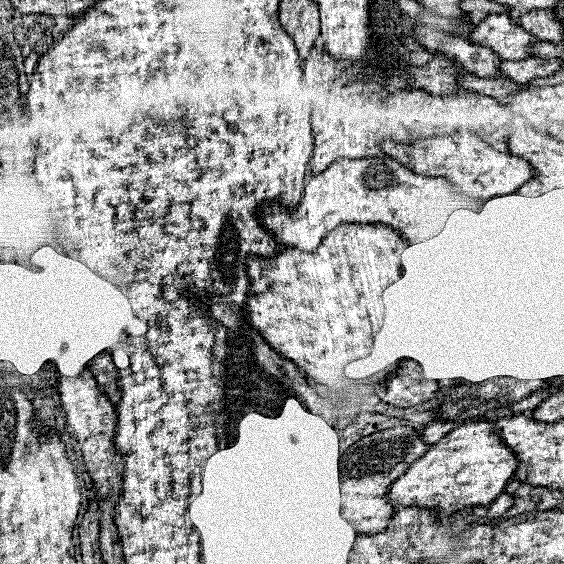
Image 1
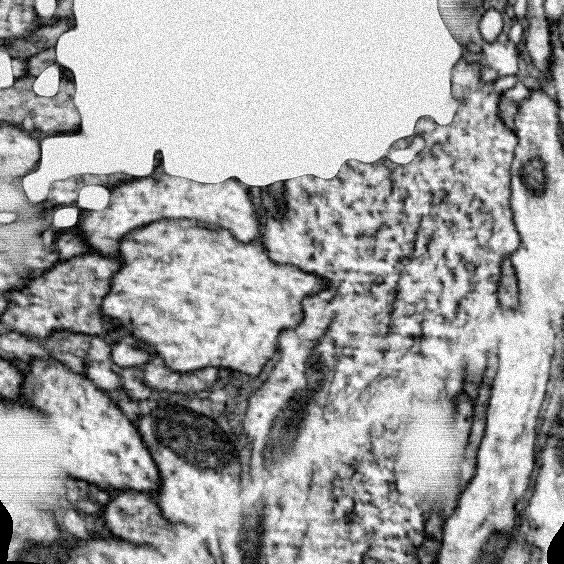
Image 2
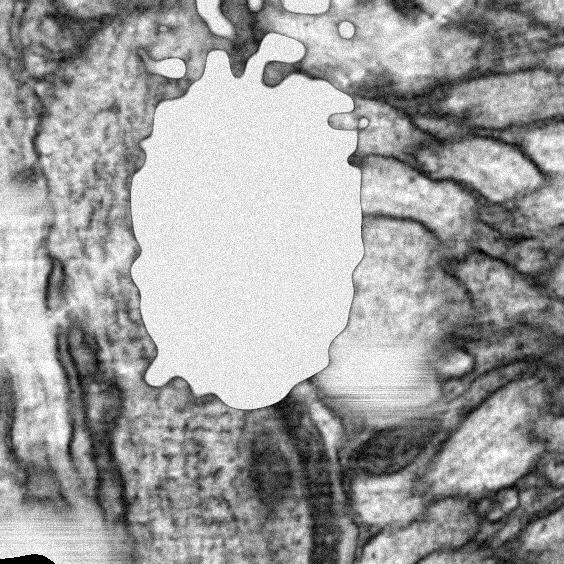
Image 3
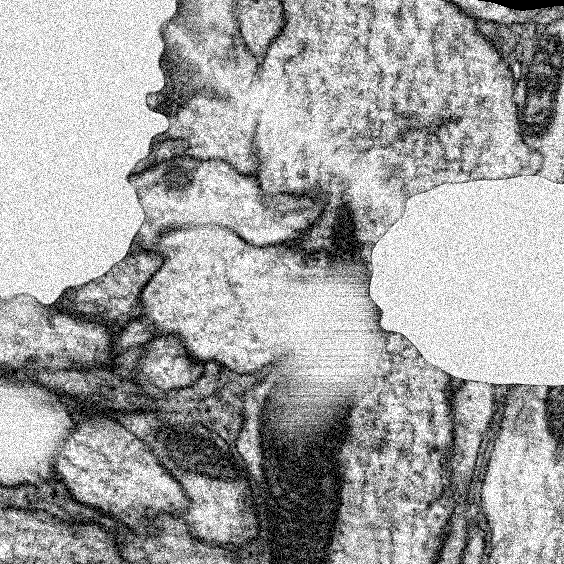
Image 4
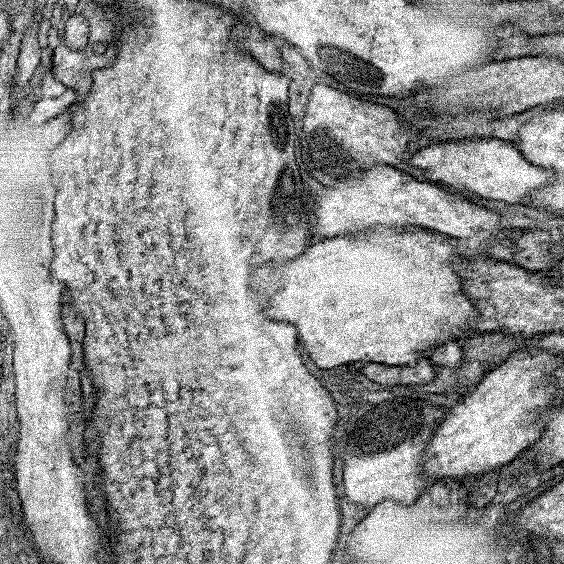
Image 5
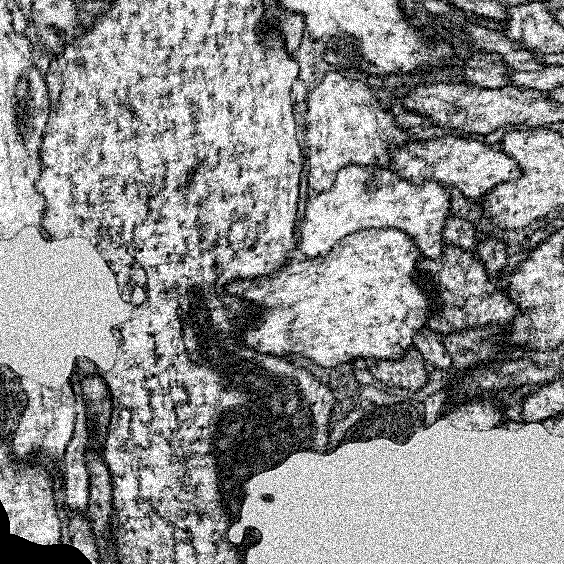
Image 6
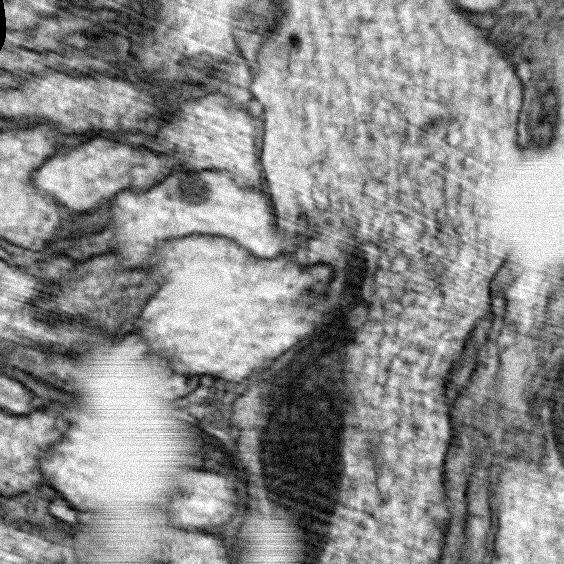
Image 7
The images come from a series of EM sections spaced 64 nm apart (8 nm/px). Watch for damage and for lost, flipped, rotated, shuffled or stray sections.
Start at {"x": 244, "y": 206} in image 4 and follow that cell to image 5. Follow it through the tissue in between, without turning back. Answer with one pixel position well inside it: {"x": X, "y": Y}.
{"x": 388, "y": 197}

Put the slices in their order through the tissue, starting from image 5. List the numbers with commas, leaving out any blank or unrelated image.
5, 2, 3, 6, 7, 1, 4

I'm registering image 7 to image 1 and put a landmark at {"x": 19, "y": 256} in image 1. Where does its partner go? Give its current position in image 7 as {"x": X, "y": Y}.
{"x": 542, "y": 271}

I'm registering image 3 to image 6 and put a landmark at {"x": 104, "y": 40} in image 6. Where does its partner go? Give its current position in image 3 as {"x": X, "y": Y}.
{"x": 90, "y": 61}

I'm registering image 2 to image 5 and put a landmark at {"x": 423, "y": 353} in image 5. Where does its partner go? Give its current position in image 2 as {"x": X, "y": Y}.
{"x": 151, "y": 357}

